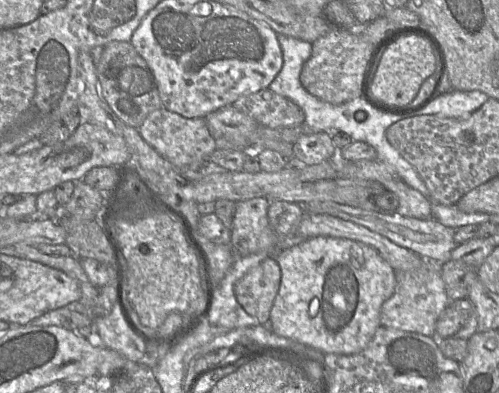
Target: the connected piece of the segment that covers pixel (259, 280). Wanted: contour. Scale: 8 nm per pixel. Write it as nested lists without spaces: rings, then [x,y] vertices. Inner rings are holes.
[[[270,255],[234,284],[237,302],[262,325],[268,325],[273,302],[281,283],[281,269]]]

